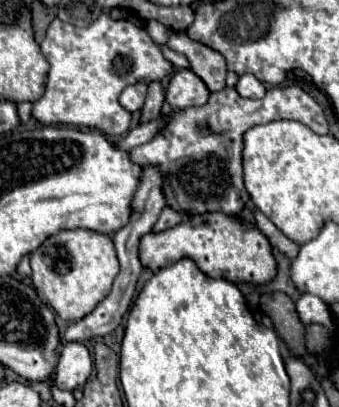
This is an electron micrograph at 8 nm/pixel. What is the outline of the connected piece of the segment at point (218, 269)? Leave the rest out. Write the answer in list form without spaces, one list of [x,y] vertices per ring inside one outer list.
[[[220,211],[204,215],[194,213],[172,229],[160,233],[150,231],[140,239],[140,263],[146,269],[160,271],[162,267],[172,265],[182,257],[194,259],[206,275],[222,277],[232,283],[264,285],[270,283],[278,271],[274,247],[270,245],[268,237],[254,223],[230,217]]]

